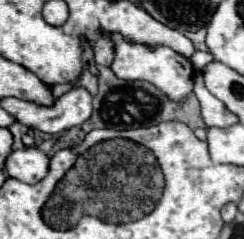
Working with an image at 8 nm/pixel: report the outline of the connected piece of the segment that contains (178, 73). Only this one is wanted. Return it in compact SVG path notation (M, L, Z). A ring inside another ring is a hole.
M108 33L108 39L114 43L114 61L112 61L110 69L114 71L114 75L118 79L148 81L148 83L156 85L168 99L174 99L174 101L184 101L192 93L194 67L184 55L178 55L174 49L170 49L166 45L158 45L152 49L152 47L146 47L146 43L128 41L118 33Z

